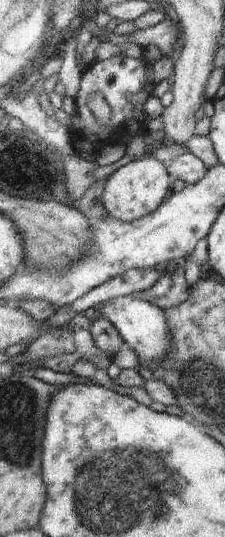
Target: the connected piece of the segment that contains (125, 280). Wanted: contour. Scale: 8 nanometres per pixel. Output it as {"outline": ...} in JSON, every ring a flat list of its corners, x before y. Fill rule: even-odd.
{"outline":[[131,268,121,275,93,288,83,297,71,303,71,310,81,313,90,307,109,302,119,296,129,296,133,292,147,292,159,281,161,273,155,268]]}

